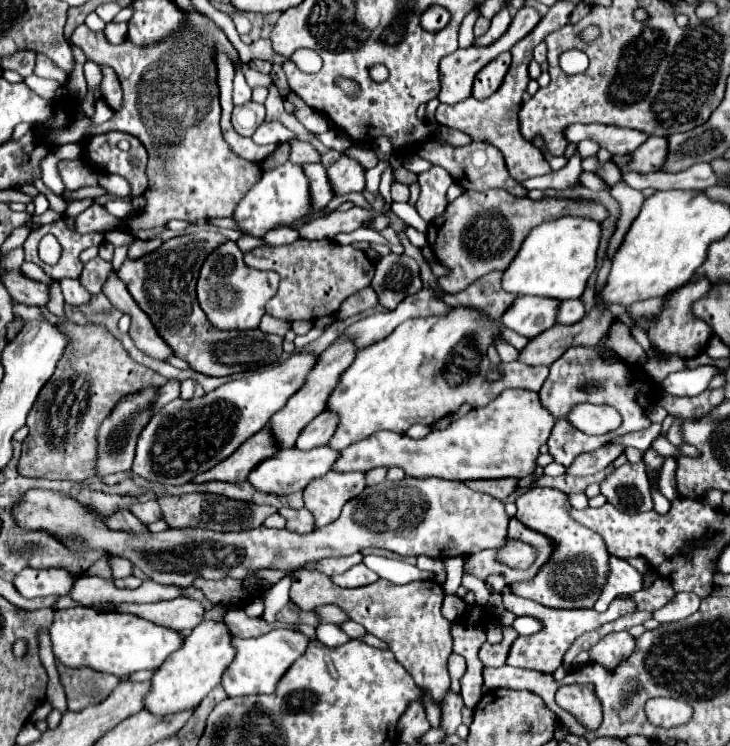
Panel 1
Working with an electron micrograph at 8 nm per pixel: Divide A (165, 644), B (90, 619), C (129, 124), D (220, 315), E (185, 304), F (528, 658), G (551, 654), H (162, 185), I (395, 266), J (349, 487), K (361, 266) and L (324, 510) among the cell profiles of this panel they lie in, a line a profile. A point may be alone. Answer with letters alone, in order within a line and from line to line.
A B
C H
D
E
F G
I
J L
K

